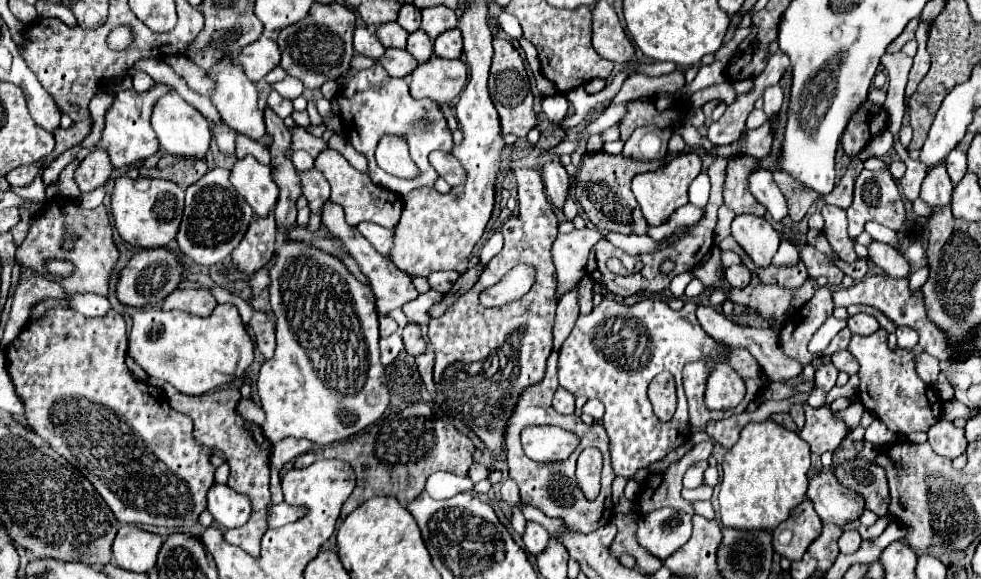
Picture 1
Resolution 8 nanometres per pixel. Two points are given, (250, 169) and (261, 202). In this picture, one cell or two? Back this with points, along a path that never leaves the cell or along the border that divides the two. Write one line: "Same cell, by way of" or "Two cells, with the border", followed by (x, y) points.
Same cell, by way of (257, 177)

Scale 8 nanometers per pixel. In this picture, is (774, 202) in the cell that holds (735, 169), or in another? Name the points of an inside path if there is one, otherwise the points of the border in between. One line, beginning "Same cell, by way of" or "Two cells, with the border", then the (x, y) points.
Two cells, with the border (748, 174), (749, 188), (751, 189), (753, 196), (755, 196), (755, 198), (766, 208), (766, 211)

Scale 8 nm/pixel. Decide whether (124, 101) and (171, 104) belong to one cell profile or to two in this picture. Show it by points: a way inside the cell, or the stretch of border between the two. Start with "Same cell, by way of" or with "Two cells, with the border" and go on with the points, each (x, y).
Two cells, with the border (160, 149), (156, 132), (150, 123), (152, 105), (155, 105), (155, 102), (161, 96), (169, 93), (172, 89)

